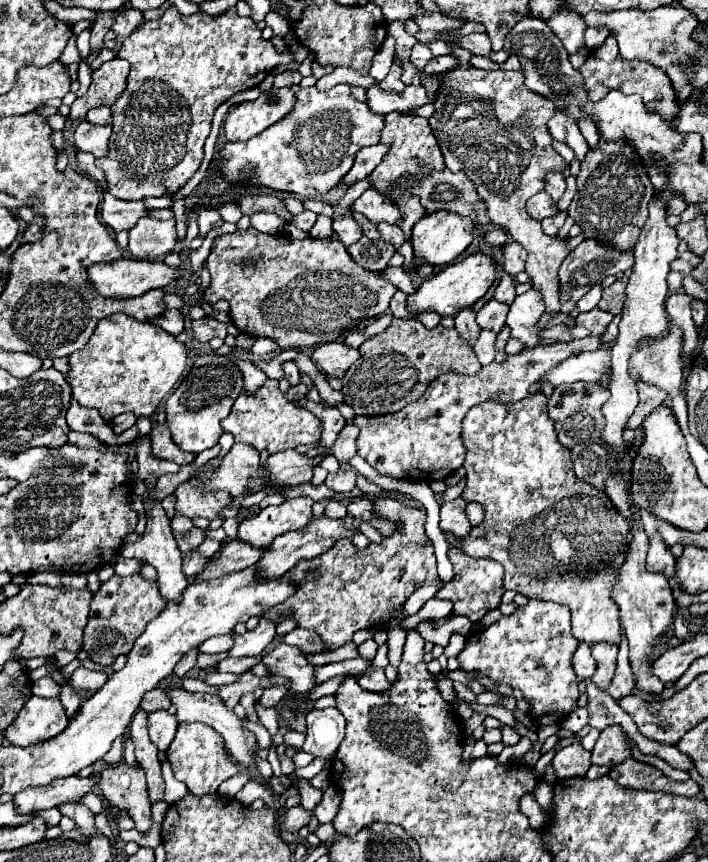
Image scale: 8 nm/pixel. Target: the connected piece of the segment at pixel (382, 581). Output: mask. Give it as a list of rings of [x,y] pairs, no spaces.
[[[376,497],[374,515],[398,525],[396,533],[380,543],[358,549],[348,539],[338,539],[326,553],[314,559],[302,559],[284,579],[296,585],[296,593],[276,609],[268,609],[262,617],[278,621],[284,611],[292,611],[298,627],[312,629],[320,635],[326,651],[338,649],[360,629],[388,629],[390,617],[404,601],[422,585],[440,585],[436,573],[434,547],[424,533],[426,513],[400,503],[394,497]]]

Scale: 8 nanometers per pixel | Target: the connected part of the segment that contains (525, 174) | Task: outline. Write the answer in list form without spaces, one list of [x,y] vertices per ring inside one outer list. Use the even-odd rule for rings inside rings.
[[[464,21],[458,29],[440,31],[440,37],[450,47],[450,55],[458,59],[458,67],[438,75],[440,89],[432,101],[436,111],[428,119],[428,125],[438,139],[446,167],[466,173],[476,183],[480,197],[488,205],[490,221],[508,229],[512,239],[526,249],[526,275],[532,279],[532,287],[542,293],[546,311],[556,313],[560,311],[556,269],[570,251],[564,241],[546,235],[540,221],[532,219],[524,209],[528,197],[544,189],[544,177],[550,171],[562,173],[566,169],[566,161],[552,147],[552,135],[546,127],[556,109],[548,99],[524,87],[520,71],[484,71],[472,67],[472,53],[460,45],[460,37],[474,32],[485,33],[486,30],[480,23]],[[456,69],[474,73],[454,75]]]

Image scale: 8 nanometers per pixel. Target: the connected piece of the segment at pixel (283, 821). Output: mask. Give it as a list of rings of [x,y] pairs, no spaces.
[[[292,807],[292,809],[286,809],[284,813],[278,813],[280,831],[292,831],[292,833],[296,833],[300,827],[308,825],[310,815],[312,815],[312,811],[306,811],[302,807]]]

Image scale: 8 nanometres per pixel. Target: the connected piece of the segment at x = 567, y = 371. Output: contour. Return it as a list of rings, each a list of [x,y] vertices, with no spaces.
[[[606,345],[598,351],[592,353],[582,353],[576,357],[570,357],[566,361],[562,361],[556,369],[548,371],[548,375],[544,375],[538,383],[534,383],[530,387],[530,393],[540,391],[540,383],[548,381],[554,387],[556,385],[568,385],[568,383],[576,383],[576,381],[600,381],[604,373],[612,373],[610,367],[610,355],[612,355],[612,347]]]

